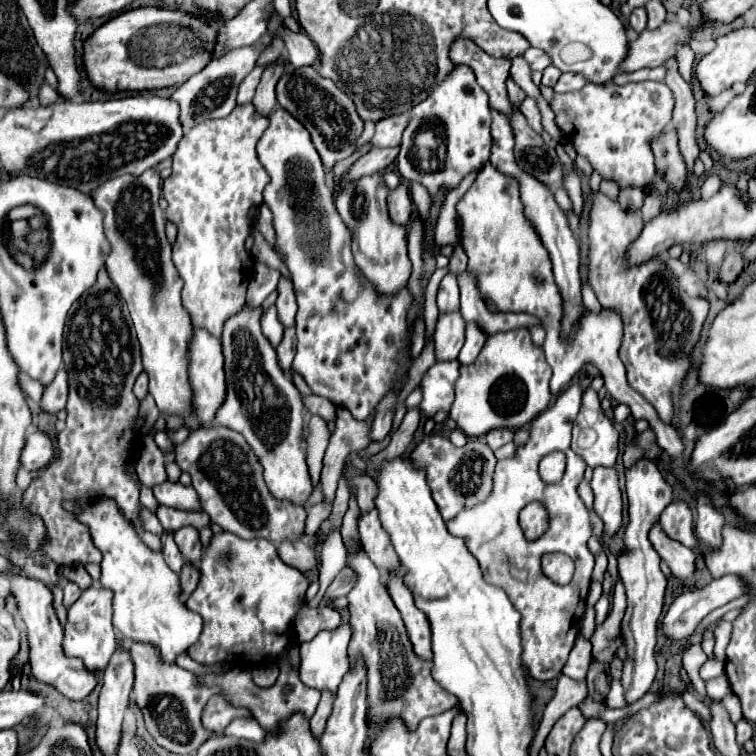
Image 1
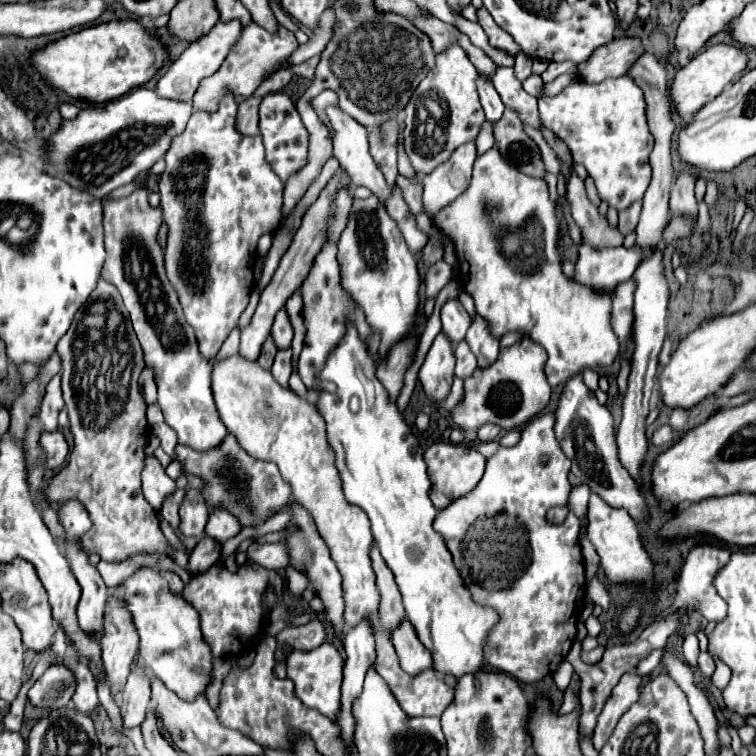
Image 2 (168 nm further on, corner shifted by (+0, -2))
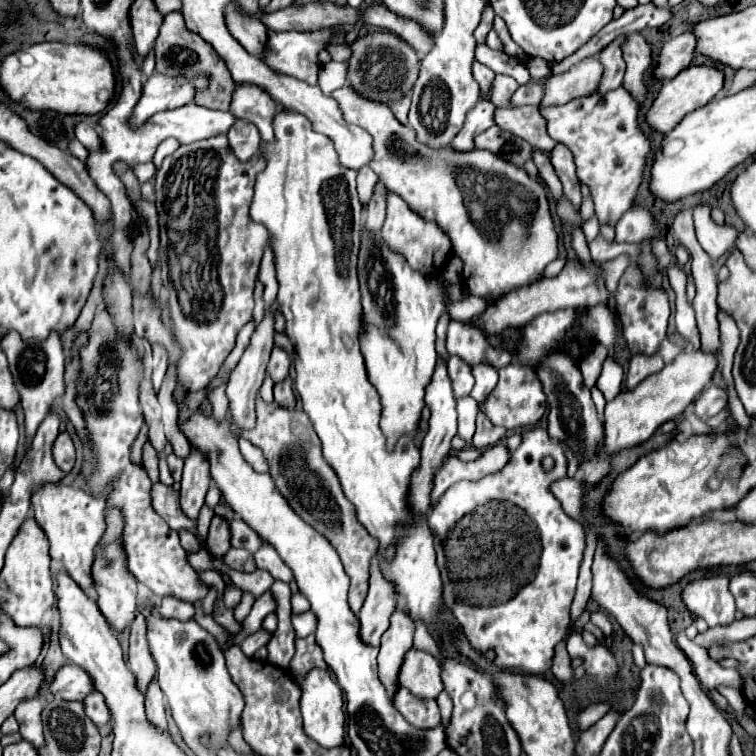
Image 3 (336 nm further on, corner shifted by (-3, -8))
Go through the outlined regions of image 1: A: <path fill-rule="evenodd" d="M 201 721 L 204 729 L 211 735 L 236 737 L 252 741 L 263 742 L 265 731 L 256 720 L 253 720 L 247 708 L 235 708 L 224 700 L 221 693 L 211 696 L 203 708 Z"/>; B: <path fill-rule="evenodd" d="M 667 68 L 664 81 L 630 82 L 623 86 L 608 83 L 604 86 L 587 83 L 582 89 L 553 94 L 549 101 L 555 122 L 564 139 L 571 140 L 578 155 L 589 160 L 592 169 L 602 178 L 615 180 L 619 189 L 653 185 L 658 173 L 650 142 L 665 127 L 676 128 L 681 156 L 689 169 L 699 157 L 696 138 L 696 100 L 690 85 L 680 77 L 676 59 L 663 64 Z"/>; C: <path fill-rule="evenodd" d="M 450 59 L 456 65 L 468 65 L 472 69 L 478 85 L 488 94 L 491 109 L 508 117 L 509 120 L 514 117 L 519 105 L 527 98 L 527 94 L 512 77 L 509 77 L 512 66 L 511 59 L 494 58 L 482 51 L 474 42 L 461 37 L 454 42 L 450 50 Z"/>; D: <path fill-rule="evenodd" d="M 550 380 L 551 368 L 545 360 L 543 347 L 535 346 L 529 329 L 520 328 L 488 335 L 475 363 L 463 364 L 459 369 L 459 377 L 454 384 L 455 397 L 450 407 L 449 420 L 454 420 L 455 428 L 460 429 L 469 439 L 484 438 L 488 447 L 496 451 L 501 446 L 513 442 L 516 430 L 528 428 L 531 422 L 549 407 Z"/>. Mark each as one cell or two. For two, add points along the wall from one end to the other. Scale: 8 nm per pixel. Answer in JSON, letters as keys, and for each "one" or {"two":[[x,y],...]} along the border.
{"A":{"two":[[249,715],[235,718],[223,732]]},"B":{"two":[[662,81],[669,87],[673,96],[674,105],[670,120],[671,125]]},"C":{"two":[[509,77],[504,83],[507,96],[517,108]]},"D":{"two":[[514,431],[511,428],[496,428],[491,429],[484,437]]}}

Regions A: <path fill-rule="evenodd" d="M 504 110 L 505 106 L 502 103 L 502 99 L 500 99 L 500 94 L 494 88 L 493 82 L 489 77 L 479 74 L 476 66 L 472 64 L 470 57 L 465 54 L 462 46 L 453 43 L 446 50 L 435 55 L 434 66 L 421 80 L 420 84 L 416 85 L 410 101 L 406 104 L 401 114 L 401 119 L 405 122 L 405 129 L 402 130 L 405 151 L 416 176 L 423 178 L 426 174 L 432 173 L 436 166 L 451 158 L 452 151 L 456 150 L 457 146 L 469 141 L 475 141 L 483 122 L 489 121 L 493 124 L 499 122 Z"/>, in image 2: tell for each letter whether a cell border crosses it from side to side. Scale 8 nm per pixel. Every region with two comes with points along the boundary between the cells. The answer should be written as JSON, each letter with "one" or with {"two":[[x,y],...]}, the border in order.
{"A":{"two":[[479,74],[475,80],[475,86],[479,97],[479,104],[487,120]]}}

